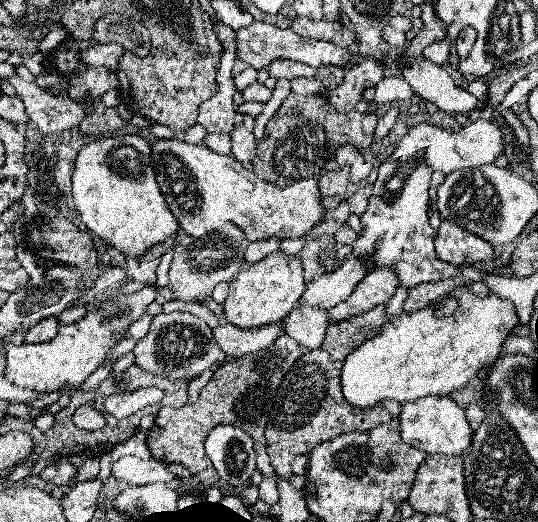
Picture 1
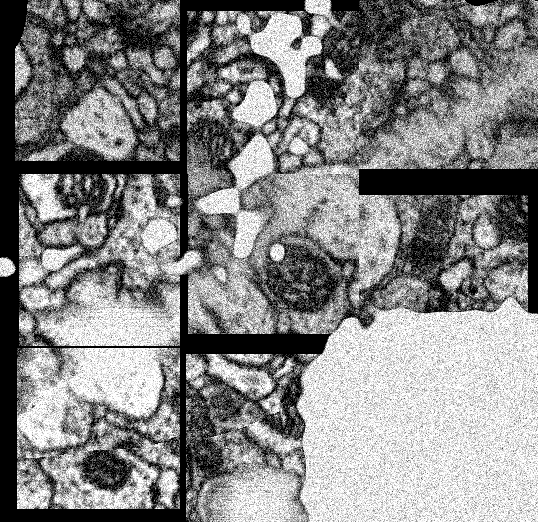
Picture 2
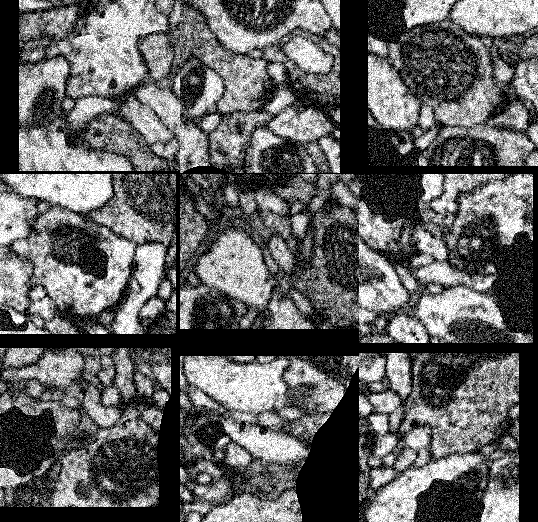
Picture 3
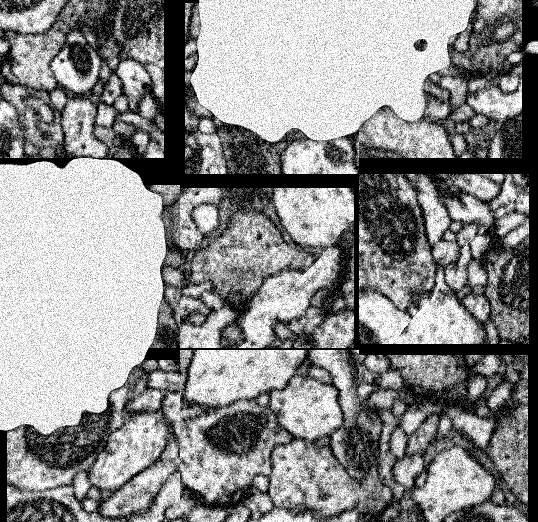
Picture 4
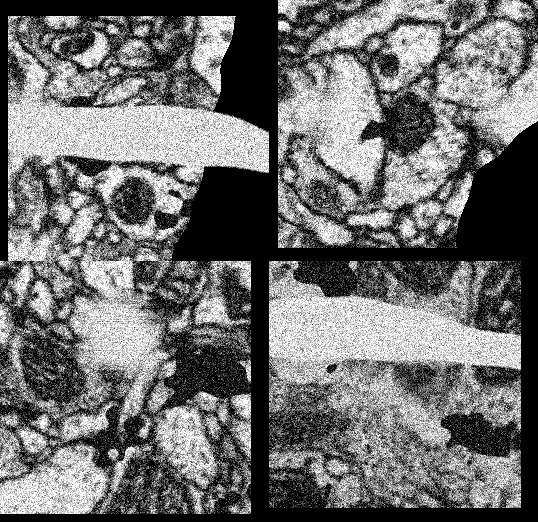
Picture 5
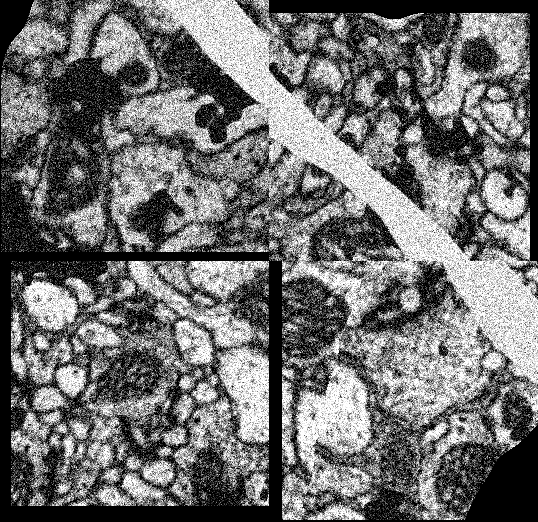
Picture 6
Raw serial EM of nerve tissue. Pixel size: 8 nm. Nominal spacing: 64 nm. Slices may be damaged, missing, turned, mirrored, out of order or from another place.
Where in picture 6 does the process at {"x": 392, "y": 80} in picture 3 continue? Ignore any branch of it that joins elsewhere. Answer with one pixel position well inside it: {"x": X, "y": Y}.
{"x": 217, "y": 268}

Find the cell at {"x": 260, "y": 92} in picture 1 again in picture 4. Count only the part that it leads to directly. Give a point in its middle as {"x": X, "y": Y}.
{"x": 446, "y": 253}

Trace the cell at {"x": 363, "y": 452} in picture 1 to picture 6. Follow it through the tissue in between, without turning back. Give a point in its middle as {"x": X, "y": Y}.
{"x": 259, "y": 14}

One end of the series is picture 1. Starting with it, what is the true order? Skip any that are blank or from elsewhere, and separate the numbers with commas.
1, 2, 3, 4, 5, 6

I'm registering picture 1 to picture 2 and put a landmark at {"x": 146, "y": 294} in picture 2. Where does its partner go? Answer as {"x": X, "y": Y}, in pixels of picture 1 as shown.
{"x": 391, "y": 293}

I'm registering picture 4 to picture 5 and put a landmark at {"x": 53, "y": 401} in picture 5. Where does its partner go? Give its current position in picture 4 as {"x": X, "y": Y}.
{"x": 499, "y": 284}

